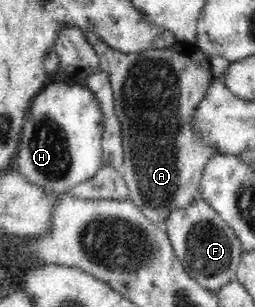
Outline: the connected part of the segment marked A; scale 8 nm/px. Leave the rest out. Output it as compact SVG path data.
M94 30L87 32L86 39L96 50L99 69L108 76L111 83L114 110L121 122L125 152L121 172L129 189L127 199L153 224L163 226L172 209L185 208L196 200L205 165L217 155L217 149L201 143L193 131L193 117L199 101L205 96L214 77L211 75L209 57L196 44L176 42L172 47L125 53L111 48Z

